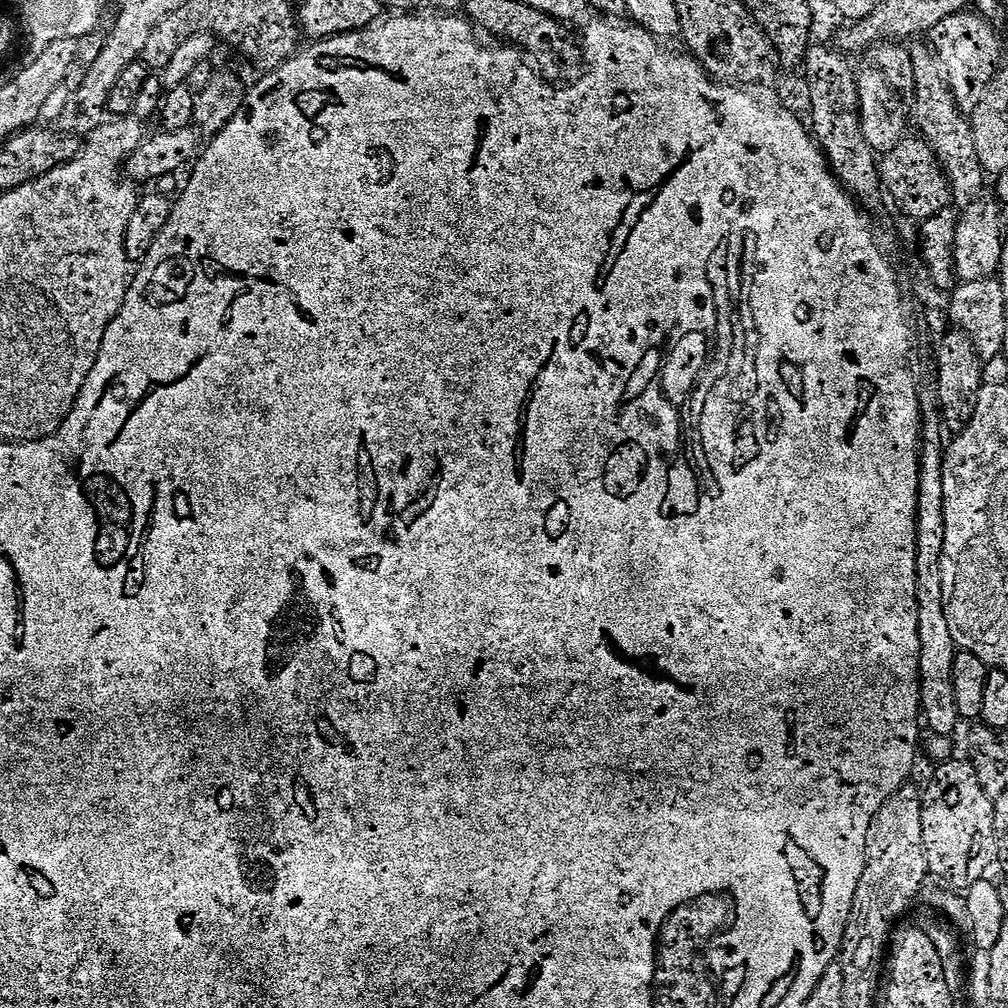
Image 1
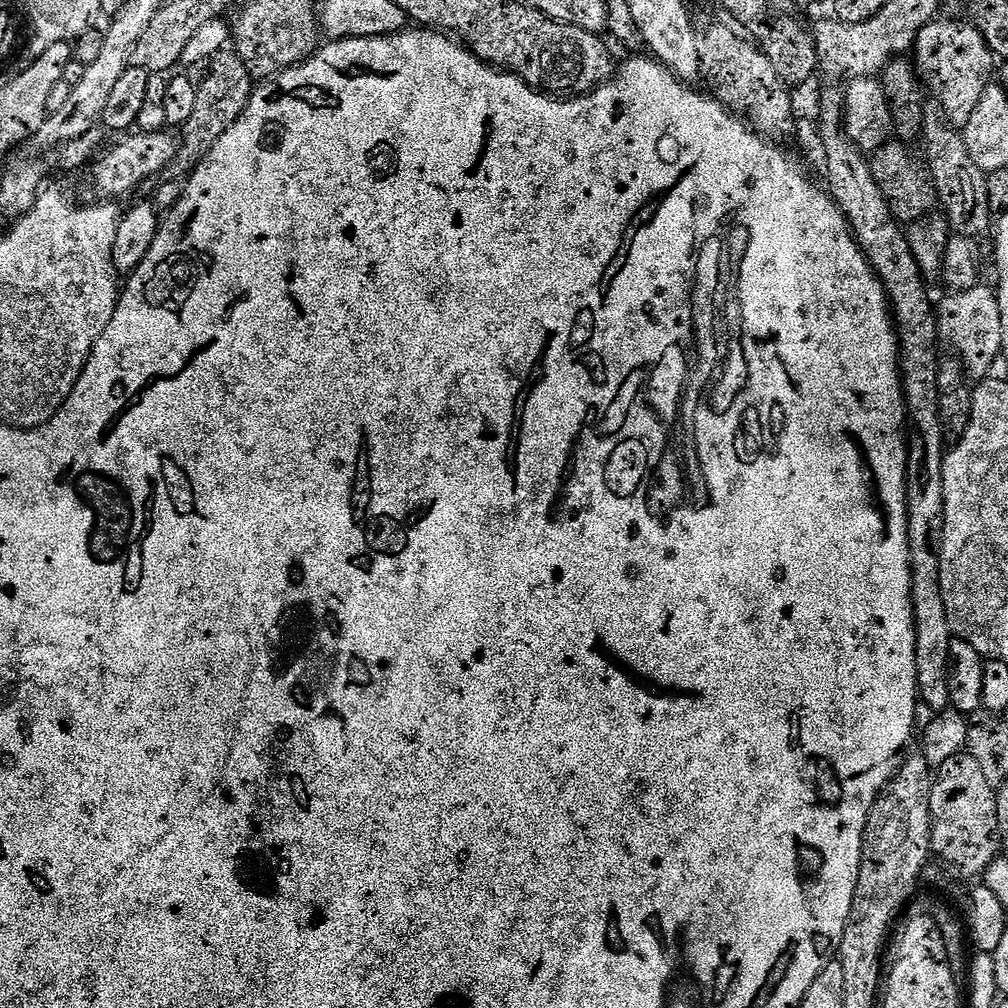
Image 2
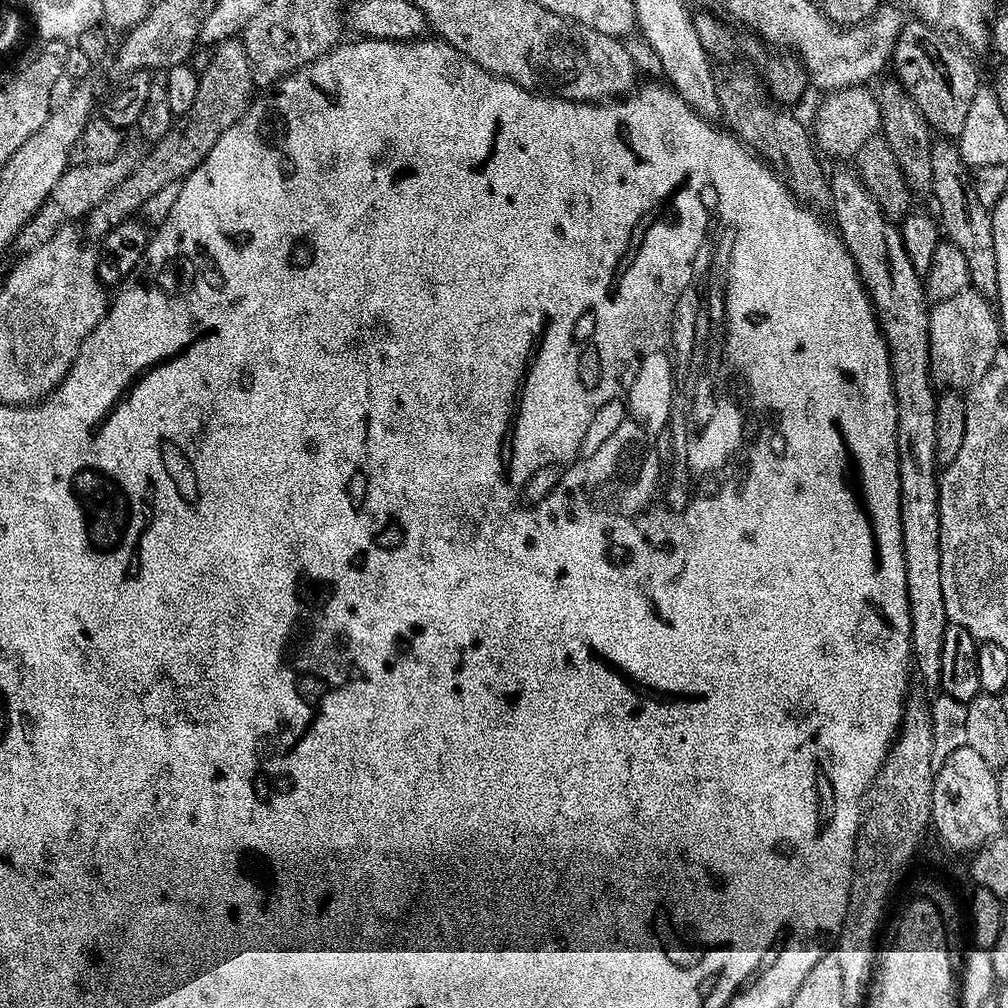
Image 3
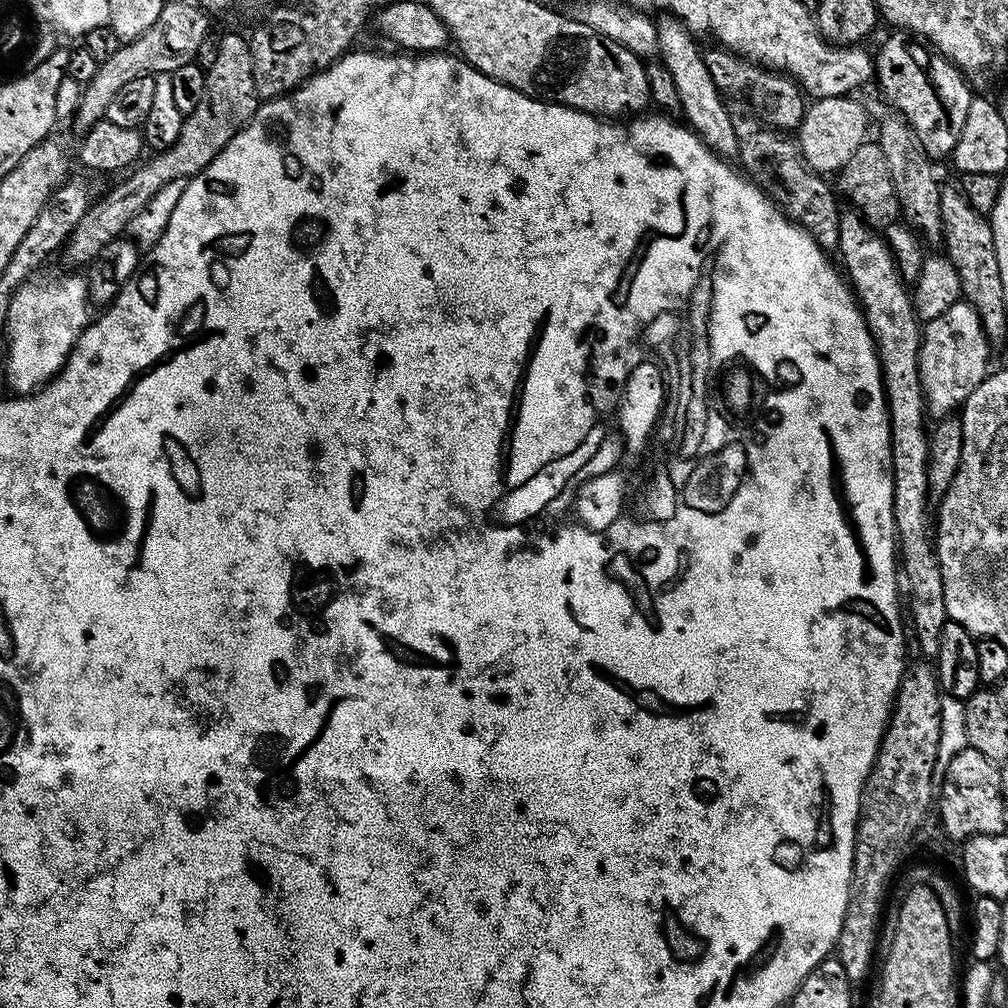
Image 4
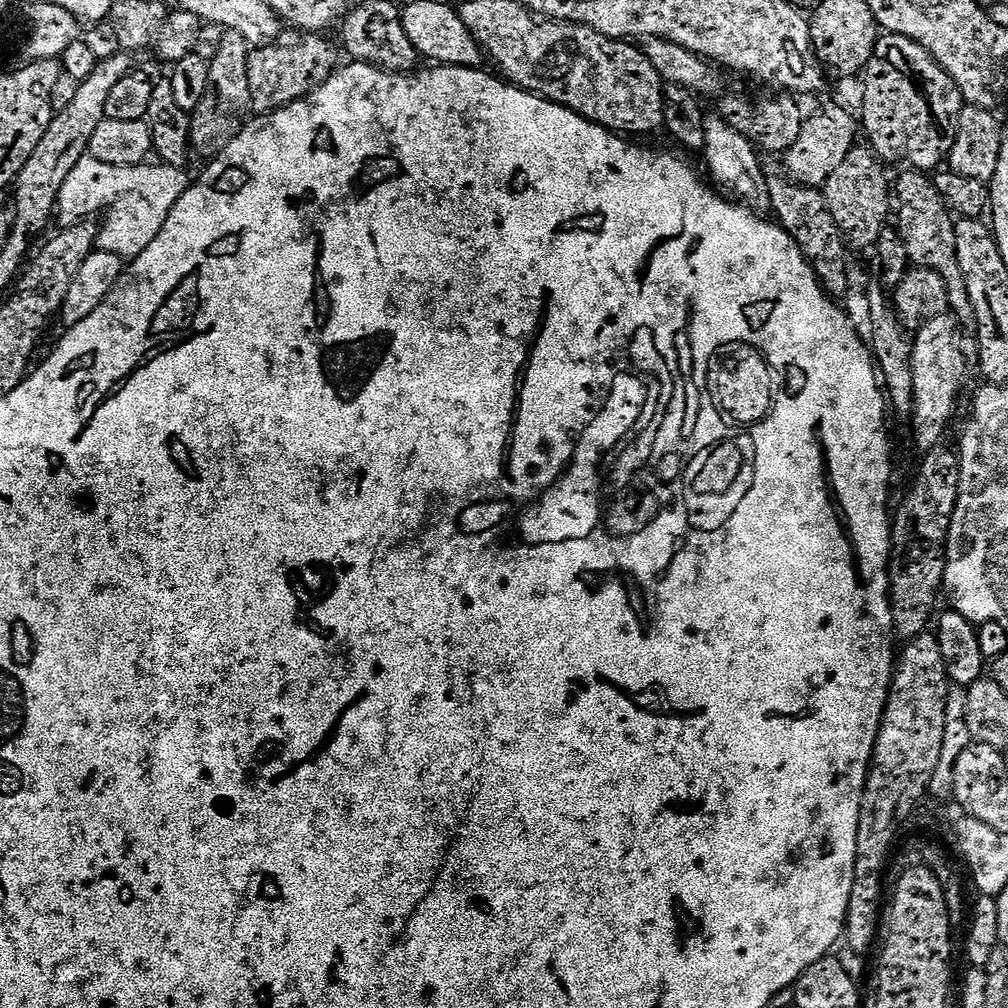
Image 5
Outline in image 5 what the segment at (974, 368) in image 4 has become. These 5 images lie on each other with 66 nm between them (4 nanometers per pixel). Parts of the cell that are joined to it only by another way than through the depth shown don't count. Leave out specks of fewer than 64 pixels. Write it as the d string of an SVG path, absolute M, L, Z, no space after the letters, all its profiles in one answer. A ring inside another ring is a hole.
M945 314L930 318L919 325L912 341L912 377L914 394L912 395L912 432L916 435L916 444L921 453L928 452L945 439L944 431L956 412L956 399L960 396L960 387L968 376L968 340L964 337L961 321L955 315Z

